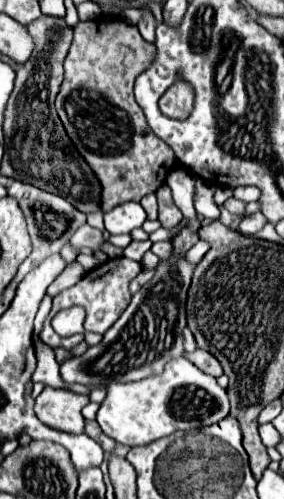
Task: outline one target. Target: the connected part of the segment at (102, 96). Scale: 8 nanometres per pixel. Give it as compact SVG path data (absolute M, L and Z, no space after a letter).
M96 18L74 26L74 40L64 60L64 82L56 98L56 110L72 144L102 186L102 212L116 204L140 202L146 194L156 192L170 168L176 166L172 148L160 142L150 130L142 108L134 100L134 80L152 62L154 52L154 44L146 42L138 28L124 18Z

